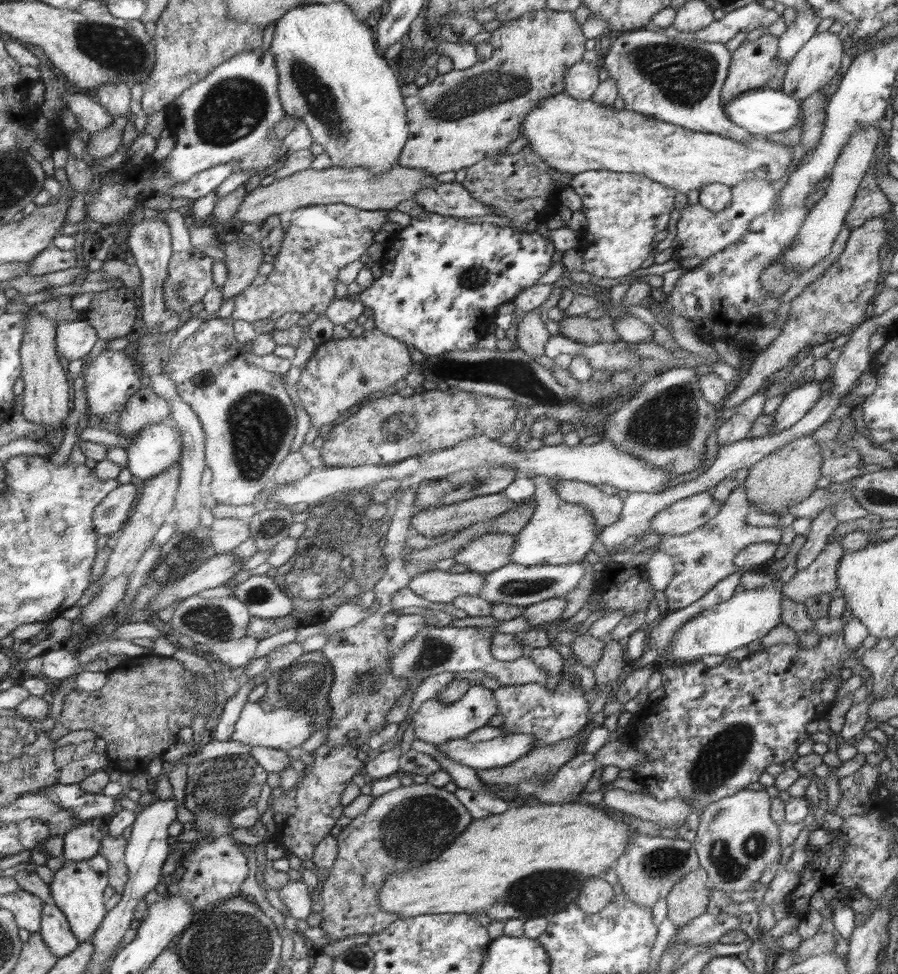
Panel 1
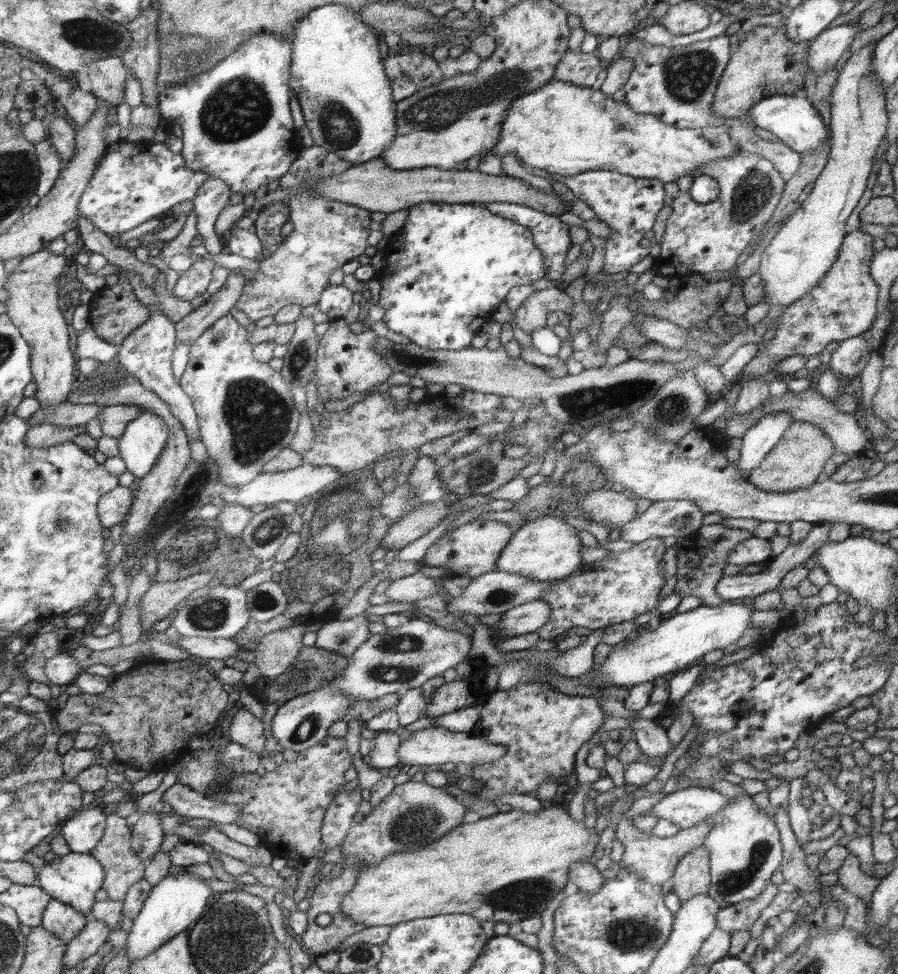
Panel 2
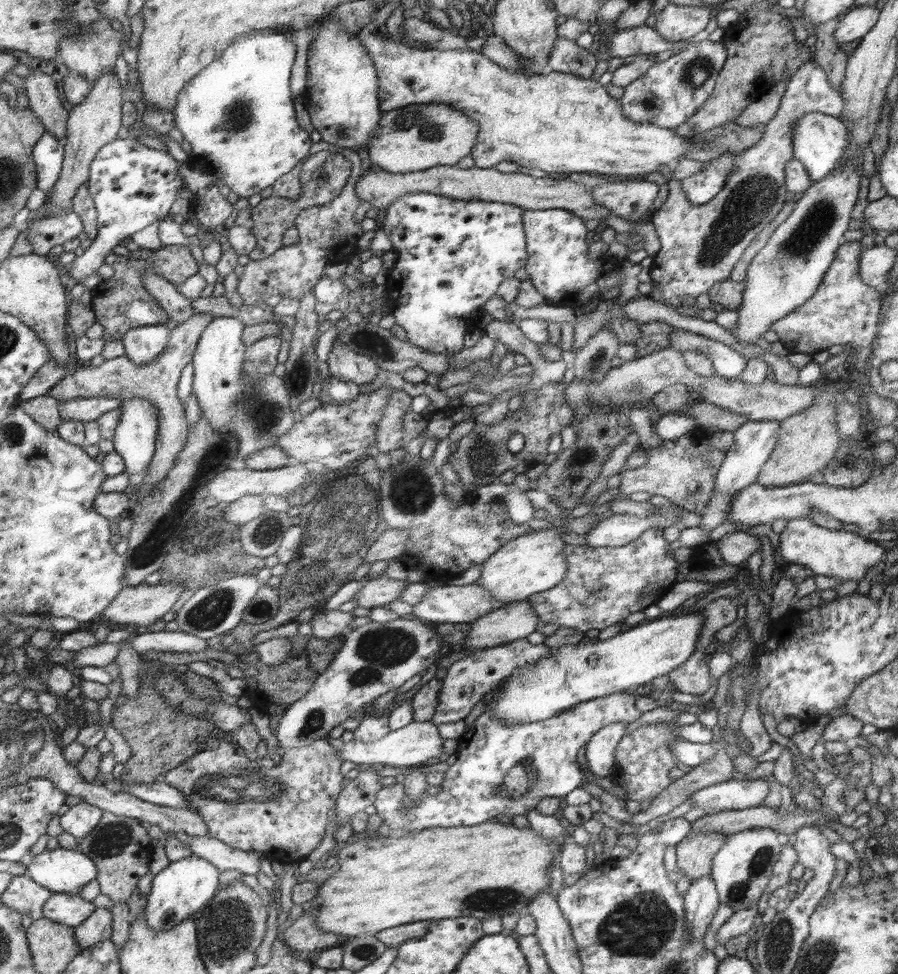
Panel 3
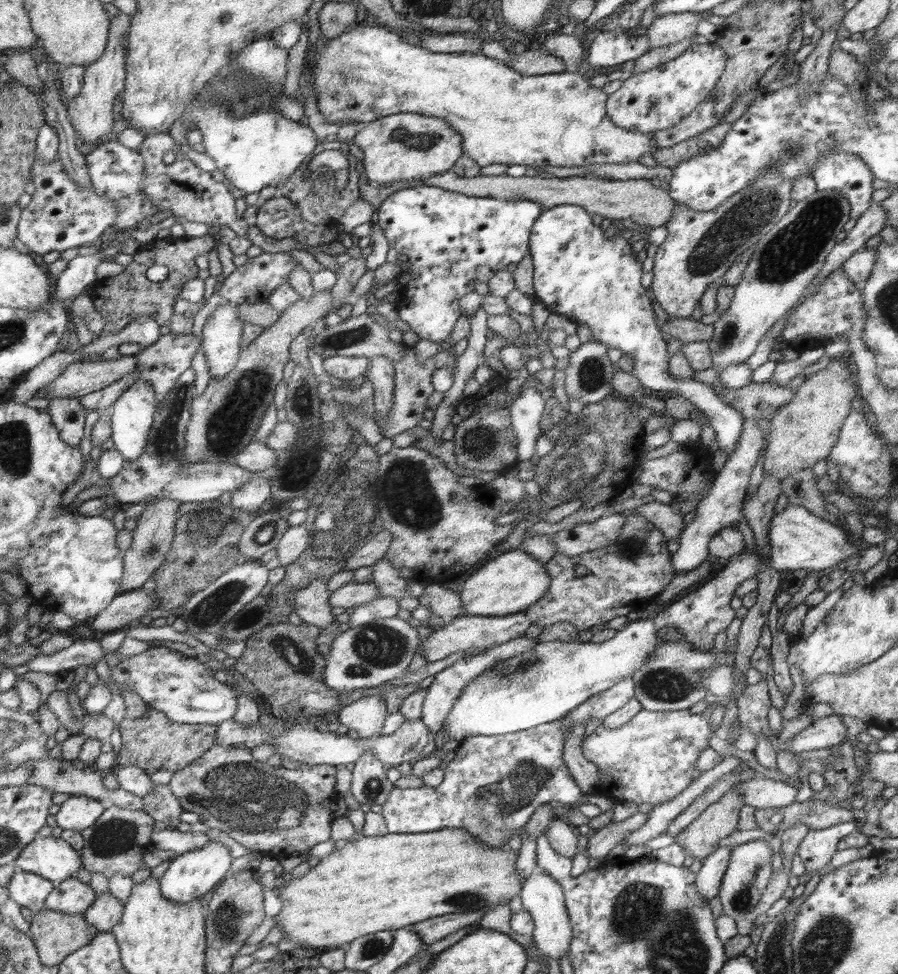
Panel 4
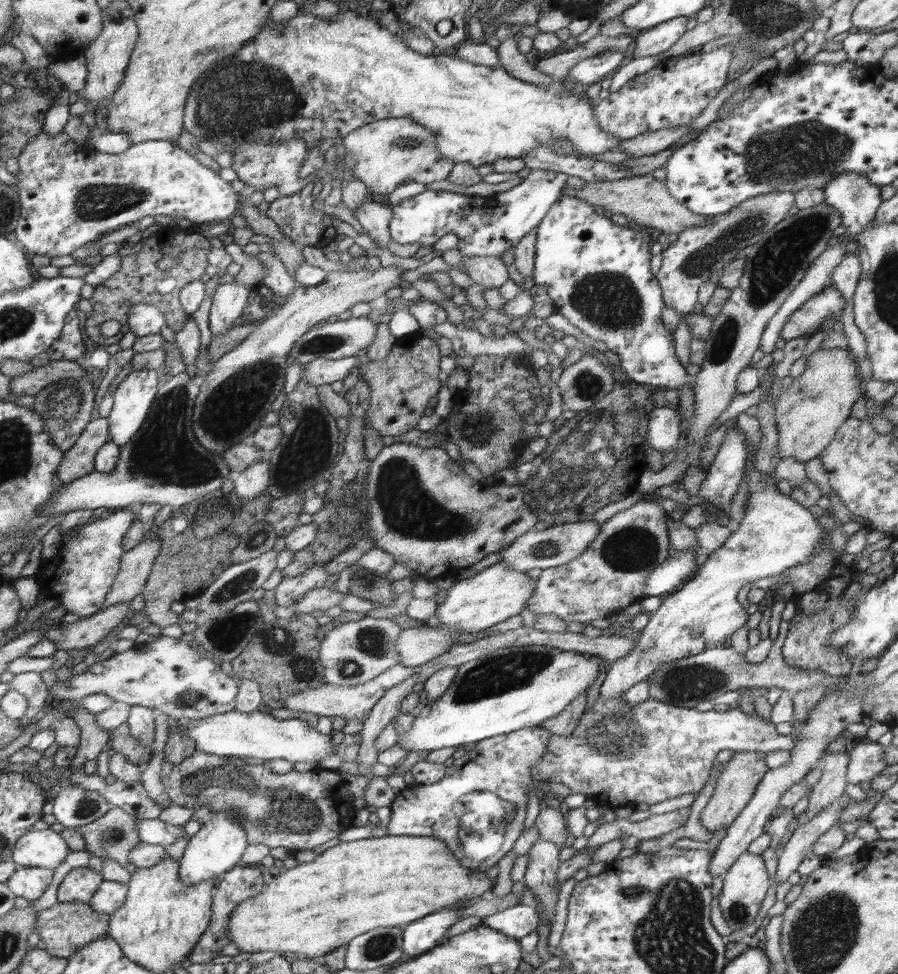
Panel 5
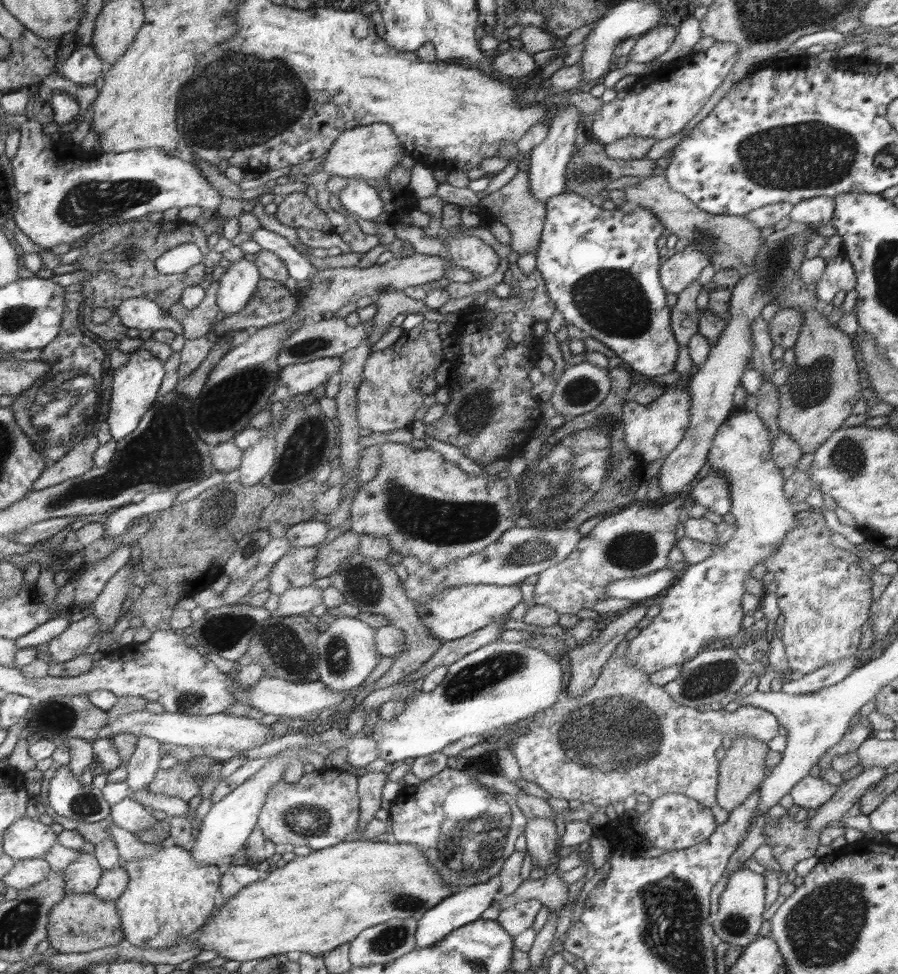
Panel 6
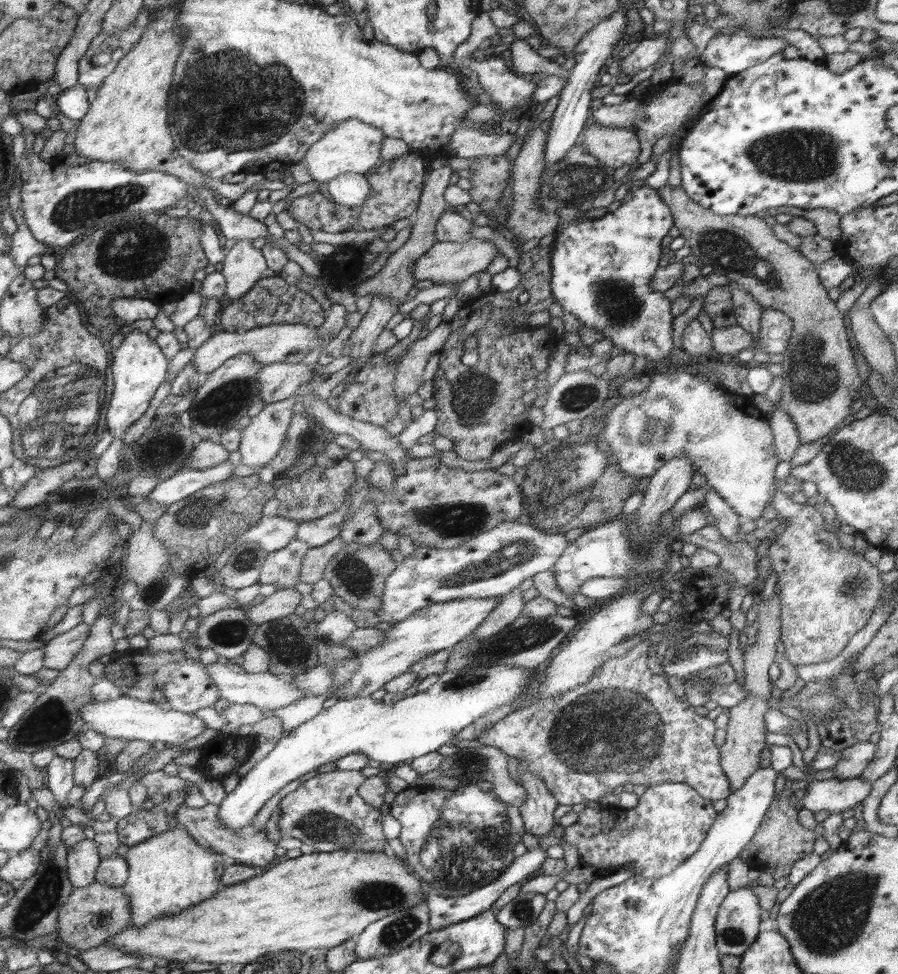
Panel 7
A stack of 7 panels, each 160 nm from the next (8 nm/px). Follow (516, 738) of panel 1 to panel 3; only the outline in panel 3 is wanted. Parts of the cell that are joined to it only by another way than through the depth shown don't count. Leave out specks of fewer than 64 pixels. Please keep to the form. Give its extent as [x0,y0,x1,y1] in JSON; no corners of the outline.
[337,722,444,767]

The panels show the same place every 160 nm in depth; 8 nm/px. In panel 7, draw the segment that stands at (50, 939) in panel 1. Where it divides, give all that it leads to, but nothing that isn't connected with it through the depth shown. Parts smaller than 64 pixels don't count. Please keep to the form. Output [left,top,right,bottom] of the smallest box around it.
[67,839,101,888]

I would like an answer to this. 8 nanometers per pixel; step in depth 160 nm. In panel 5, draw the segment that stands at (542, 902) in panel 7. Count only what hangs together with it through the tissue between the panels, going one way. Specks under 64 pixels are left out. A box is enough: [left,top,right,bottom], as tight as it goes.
[481,903,540,941]

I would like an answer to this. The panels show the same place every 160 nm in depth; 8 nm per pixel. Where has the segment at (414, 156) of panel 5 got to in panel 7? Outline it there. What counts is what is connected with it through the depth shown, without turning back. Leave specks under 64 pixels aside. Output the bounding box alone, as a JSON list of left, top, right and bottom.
[303,119,386,182]

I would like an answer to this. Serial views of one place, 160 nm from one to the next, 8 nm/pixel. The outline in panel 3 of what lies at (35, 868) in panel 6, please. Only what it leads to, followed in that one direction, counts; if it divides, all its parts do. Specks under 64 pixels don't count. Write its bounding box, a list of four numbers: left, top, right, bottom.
[1,875,53,921]

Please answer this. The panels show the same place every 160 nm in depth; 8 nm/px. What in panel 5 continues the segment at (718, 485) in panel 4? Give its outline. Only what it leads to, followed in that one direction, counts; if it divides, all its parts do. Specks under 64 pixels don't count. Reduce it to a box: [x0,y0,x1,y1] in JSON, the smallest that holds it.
[643,550,696,598]

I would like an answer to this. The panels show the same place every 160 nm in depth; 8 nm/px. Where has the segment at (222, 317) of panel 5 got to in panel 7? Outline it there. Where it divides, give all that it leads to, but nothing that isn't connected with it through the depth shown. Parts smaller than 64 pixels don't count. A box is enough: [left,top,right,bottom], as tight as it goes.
[222,240,268,301]

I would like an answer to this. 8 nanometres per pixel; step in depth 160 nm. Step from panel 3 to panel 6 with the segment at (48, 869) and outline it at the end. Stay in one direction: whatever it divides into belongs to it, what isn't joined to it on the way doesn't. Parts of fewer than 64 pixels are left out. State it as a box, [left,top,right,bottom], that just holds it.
[3,817,56,860]

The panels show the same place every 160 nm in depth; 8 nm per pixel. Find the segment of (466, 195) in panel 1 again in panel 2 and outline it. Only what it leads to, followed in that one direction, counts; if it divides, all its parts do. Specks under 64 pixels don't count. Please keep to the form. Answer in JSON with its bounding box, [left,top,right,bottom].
[479,202,570,287]

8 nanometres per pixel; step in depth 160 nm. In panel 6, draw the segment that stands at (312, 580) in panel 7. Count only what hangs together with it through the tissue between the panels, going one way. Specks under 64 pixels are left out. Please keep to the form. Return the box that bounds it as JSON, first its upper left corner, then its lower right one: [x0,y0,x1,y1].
[312,530,360,578]

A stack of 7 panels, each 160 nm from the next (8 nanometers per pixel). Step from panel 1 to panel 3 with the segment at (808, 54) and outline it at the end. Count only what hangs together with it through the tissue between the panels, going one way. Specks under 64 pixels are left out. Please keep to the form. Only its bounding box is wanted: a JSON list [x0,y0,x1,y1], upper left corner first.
[833,5,879,46]

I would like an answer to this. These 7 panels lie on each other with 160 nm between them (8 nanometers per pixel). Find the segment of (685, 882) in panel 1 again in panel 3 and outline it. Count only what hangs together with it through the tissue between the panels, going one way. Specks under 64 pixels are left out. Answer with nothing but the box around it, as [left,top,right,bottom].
[676,833,726,883]

